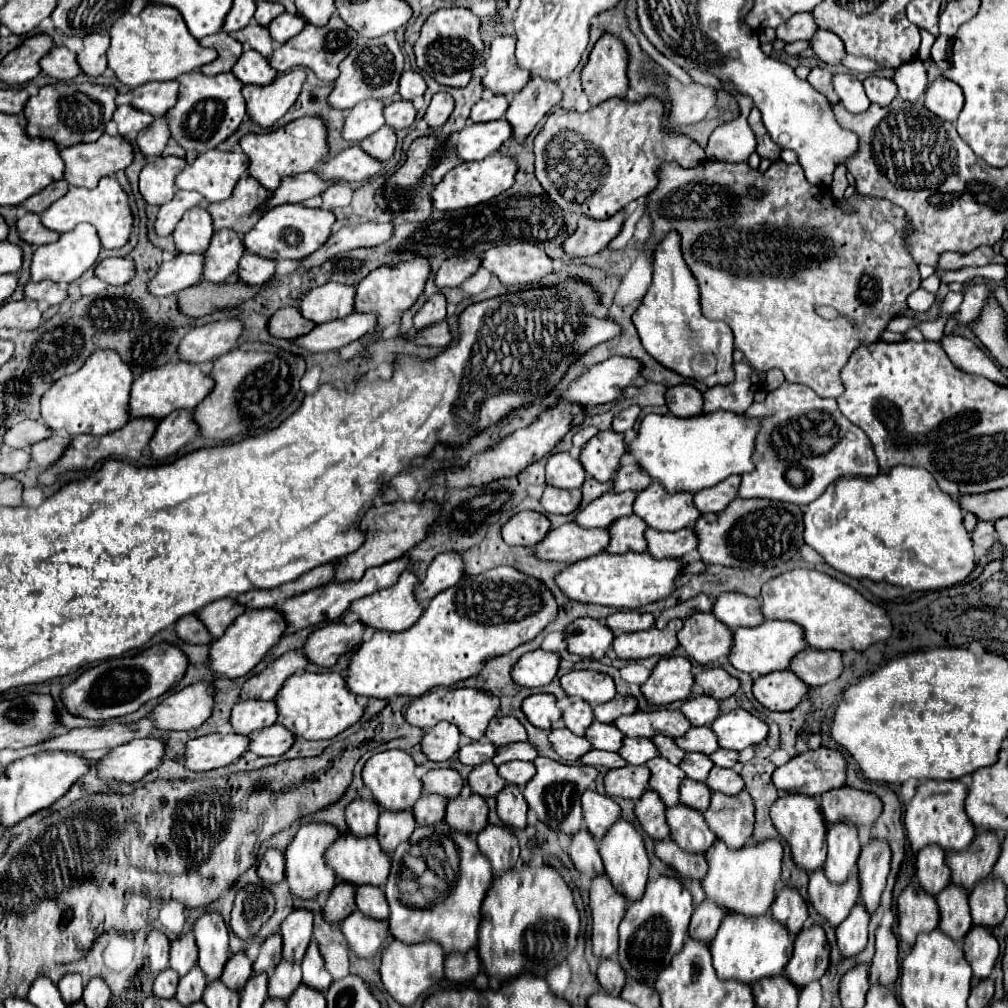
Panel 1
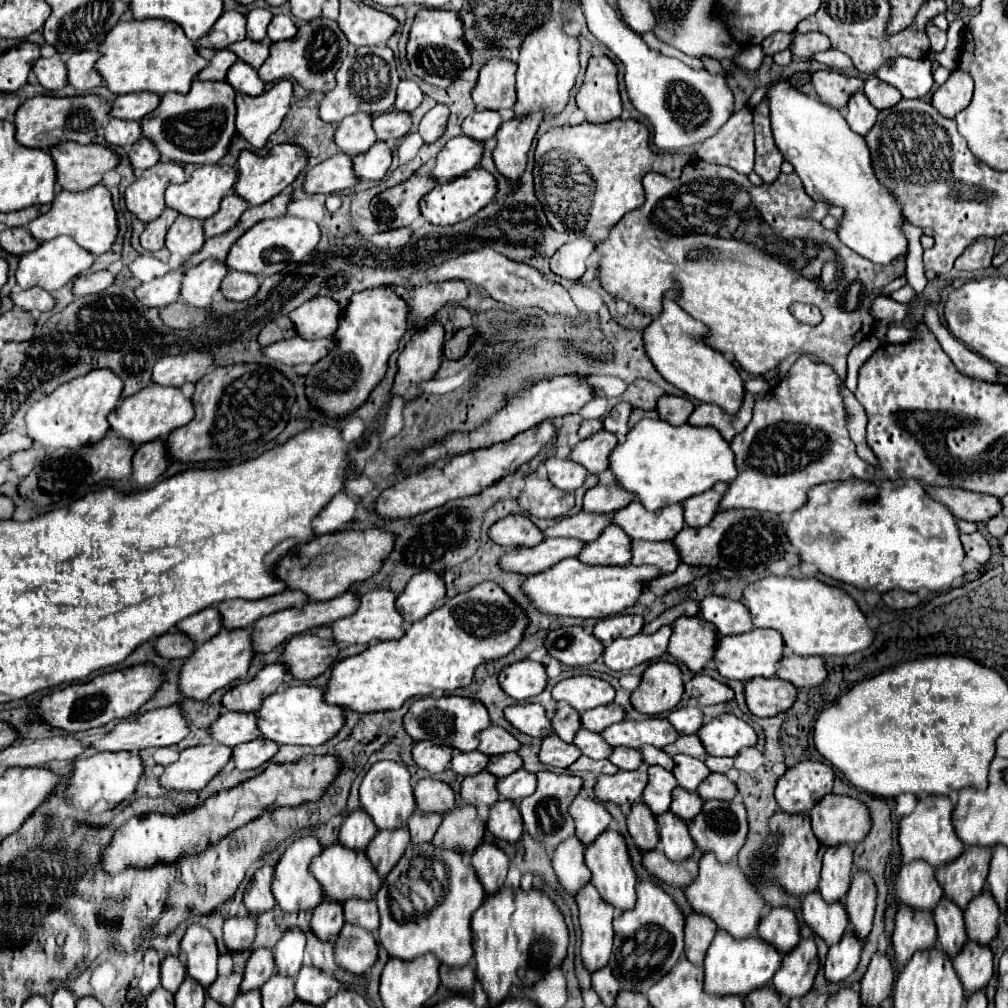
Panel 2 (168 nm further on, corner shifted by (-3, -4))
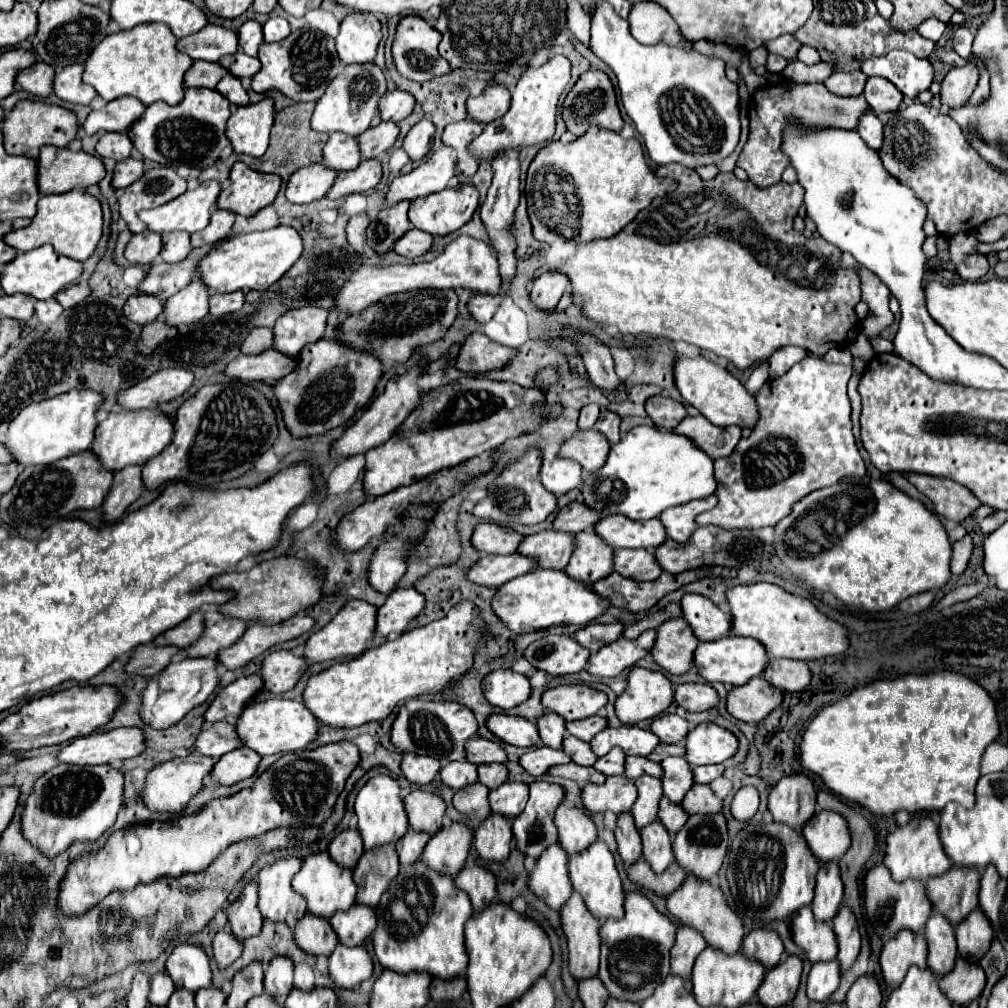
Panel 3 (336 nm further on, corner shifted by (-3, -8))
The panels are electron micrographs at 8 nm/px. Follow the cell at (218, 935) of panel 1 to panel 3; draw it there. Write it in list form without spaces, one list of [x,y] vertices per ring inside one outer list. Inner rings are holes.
[[[194,943],[176,945],[166,961],[166,973],[174,979],[176,987],[198,991],[212,985],[210,957],[204,947]]]

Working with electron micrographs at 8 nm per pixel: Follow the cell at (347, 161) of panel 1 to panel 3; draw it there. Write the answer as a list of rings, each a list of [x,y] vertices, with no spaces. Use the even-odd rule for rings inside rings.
[[[314,163],[298,169],[286,183],[286,199],[290,203],[310,203],[324,199],[328,189],[332,189],[338,173],[332,173],[324,163]]]

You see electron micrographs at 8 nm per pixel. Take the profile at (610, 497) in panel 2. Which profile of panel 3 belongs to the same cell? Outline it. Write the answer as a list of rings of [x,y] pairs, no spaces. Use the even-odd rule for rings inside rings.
[[[572,501],[564,509],[558,511],[554,519],[554,529],[558,531],[568,531],[568,533],[580,533],[592,529],[596,521],[600,521],[602,513],[592,513],[588,505],[580,505],[580,501]]]

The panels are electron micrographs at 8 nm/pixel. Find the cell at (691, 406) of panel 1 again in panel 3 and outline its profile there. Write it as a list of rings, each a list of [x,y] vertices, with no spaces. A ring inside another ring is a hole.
[[[666,395],[650,397],[646,403],[646,413],[658,429],[668,429],[668,431],[672,431],[684,417],[688,417],[686,407]]]

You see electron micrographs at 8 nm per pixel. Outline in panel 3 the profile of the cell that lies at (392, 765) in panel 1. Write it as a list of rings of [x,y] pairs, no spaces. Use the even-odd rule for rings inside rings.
[[[376,775],[372,777],[358,793],[354,811],[358,815],[358,831],[364,841],[364,849],[370,851],[384,843],[396,843],[408,831],[408,813],[404,809],[404,799],[400,795],[400,785],[390,775]]]

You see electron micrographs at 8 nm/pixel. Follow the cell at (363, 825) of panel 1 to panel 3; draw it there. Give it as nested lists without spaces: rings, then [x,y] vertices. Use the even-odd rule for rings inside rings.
[[[344,829],[344,831],[340,831],[330,841],[328,853],[330,853],[330,857],[338,865],[354,869],[356,867],[356,861],[364,853],[364,845],[360,845],[360,833],[356,833],[356,829]]]

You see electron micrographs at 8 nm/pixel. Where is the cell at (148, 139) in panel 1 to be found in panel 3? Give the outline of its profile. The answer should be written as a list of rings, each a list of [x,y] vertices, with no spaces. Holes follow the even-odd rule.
[[[128,157],[128,159],[124,159],[124,161],[120,161],[120,163],[116,165],[112,185],[114,185],[116,189],[126,189],[126,187],[132,185],[134,181],[138,181],[142,175],[144,175],[144,159]]]

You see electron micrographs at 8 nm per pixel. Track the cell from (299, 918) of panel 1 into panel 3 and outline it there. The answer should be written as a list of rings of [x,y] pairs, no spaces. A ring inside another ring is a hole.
[[[280,955],[274,957],[266,969],[264,975],[264,987],[272,997],[288,997],[288,993],[294,989],[294,965],[288,961],[288,957]]]

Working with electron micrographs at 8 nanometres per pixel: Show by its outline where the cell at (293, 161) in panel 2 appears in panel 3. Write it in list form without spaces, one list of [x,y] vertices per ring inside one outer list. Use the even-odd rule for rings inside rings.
[[[236,163],[230,173],[230,185],[220,193],[216,207],[234,211],[236,215],[252,217],[276,199],[280,187],[280,177],[258,173],[244,163]]]

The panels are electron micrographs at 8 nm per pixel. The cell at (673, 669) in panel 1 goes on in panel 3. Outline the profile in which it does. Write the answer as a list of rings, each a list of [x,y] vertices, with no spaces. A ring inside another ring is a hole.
[[[632,667],[626,691],[616,699],[616,715],[624,725],[662,715],[674,701],[670,679],[662,671]]]

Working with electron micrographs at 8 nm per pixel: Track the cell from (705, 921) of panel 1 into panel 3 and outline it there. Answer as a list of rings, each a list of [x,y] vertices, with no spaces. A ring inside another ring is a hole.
[[[680,925],[676,933],[676,943],[672,947],[672,961],[670,961],[672,973],[690,979],[692,965],[704,949],[706,949],[704,937],[700,937],[696,929],[688,929],[686,925]]]

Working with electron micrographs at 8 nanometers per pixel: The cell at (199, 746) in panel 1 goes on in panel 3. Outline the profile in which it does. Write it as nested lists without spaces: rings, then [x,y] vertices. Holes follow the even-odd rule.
[[[190,753],[186,757],[176,757],[170,759],[158,767],[154,767],[148,777],[146,777],[146,785],[140,793],[142,801],[146,803],[148,809],[152,811],[168,811],[168,813],[180,813],[188,801],[202,789],[204,779],[212,773],[212,765],[216,765],[214,757],[204,757],[200,753]]]

